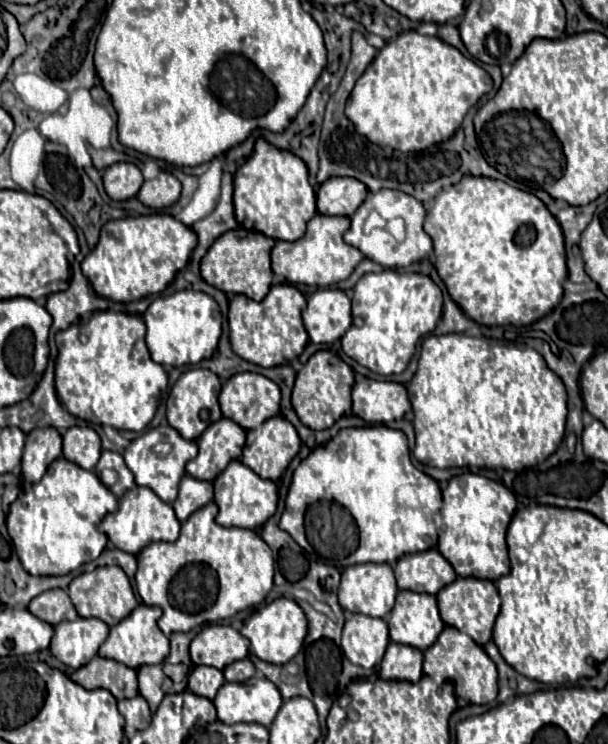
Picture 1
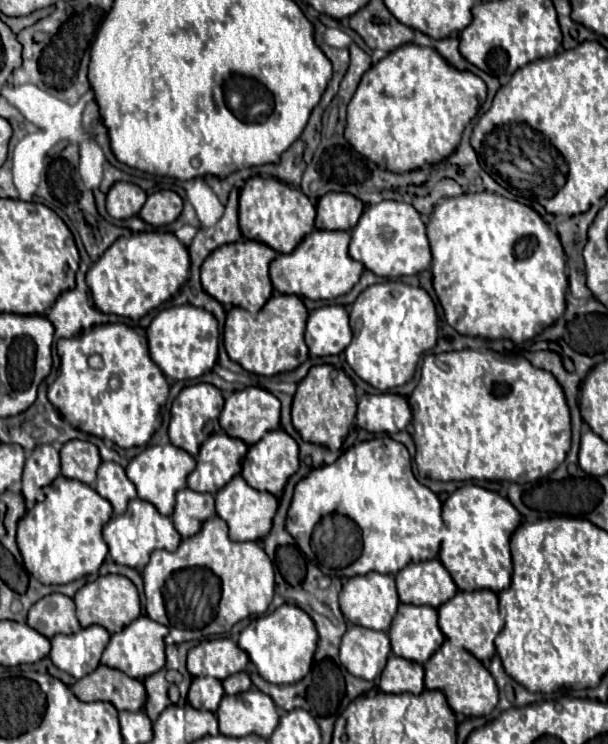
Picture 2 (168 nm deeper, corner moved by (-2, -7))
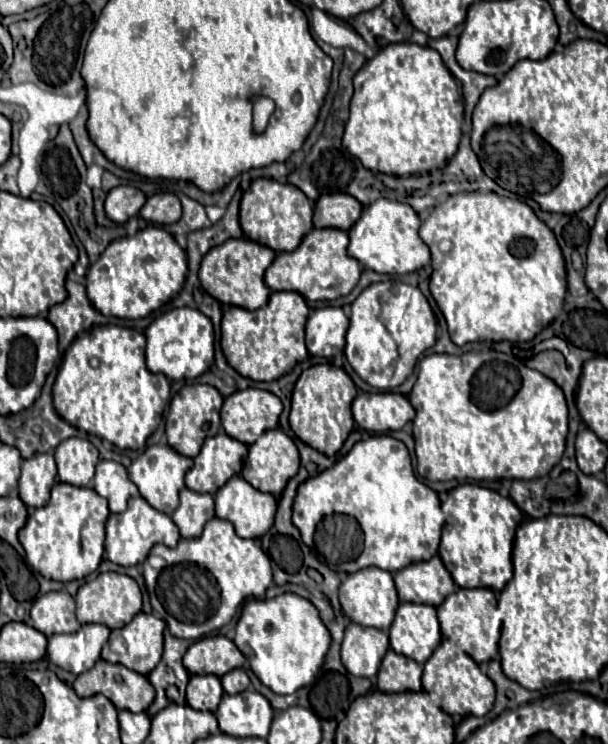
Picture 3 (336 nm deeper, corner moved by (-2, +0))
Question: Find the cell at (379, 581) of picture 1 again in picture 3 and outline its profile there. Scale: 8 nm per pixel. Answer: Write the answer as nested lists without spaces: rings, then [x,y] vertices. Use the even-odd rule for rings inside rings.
[[[365,567],[357,573],[347,575],[347,579],[339,587],[339,601],[341,601],[343,613],[351,621],[355,621],[363,627],[375,627],[381,631],[387,631],[391,627],[393,617],[395,617],[395,609],[399,605],[393,575],[389,571],[379,569],[379,567]]]

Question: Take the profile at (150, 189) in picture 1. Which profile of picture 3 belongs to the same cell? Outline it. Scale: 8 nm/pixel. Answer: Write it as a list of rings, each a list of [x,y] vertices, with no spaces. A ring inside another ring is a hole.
[[[155,193],[147,199],[139,215],[155,225],[171,225],[181,217],[181,203],[173,193]]]

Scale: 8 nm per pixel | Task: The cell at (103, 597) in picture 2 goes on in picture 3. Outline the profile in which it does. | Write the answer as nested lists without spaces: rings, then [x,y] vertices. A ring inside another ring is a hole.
[[[99,573],[93,581],[79,587],[77,595],[77,621],[79,623],[101,623],[109,629],[127,625],[141,611],[141,591],[135,579],[121,573]]]

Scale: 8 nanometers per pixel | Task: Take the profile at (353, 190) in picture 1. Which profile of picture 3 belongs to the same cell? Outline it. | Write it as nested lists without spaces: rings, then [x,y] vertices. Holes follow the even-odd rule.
[[[327,193],[317,199],[313,225],[315,227],[337,227],[347,231],[361,215],[361,203],[347,193]]]

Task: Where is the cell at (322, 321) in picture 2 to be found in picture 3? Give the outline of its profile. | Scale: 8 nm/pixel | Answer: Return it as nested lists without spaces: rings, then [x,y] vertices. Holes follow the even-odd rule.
[[[341,307],[315,309],[307,319],[307,349],[311,355],[333,357],[345,347],[349,319]]]

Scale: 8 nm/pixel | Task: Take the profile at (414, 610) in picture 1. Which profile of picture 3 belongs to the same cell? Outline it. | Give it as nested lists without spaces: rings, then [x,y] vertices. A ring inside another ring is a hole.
[[[401,603],[389,631],[389,643],[395,653],[411,657],[423,665],[441,643],[435,607],[423,603]]]

